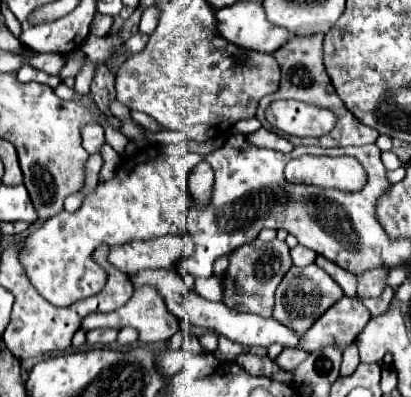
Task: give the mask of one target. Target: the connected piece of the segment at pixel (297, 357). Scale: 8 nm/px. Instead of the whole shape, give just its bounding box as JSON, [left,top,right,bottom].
[276,347,308,369]

